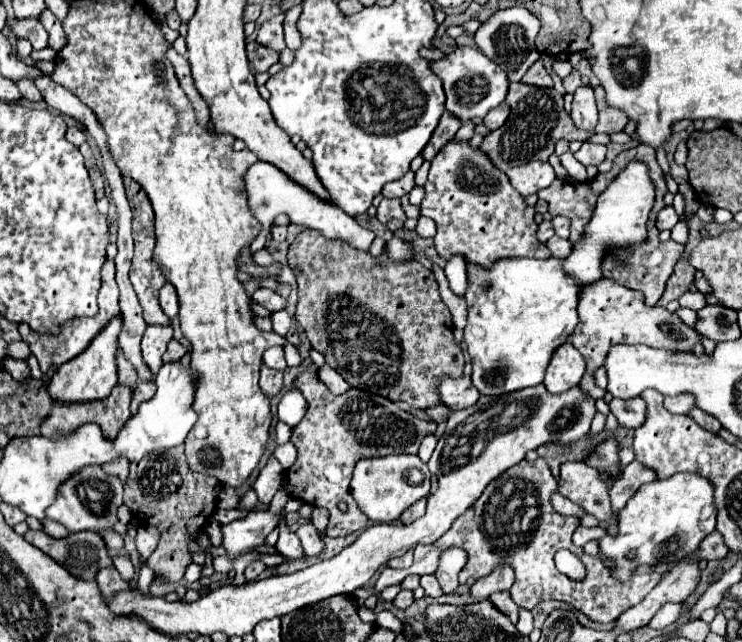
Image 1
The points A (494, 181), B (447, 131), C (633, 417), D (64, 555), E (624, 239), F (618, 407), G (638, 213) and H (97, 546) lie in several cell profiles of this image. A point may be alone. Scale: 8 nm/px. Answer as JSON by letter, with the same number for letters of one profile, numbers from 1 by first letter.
{"A":1,"B":2,"C":3,"D":4,"E":5,"F":3,"G":5,"H":4}

